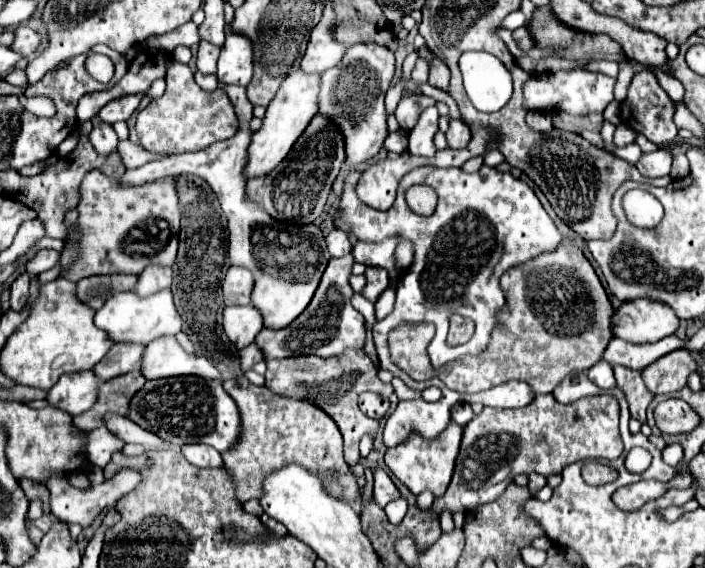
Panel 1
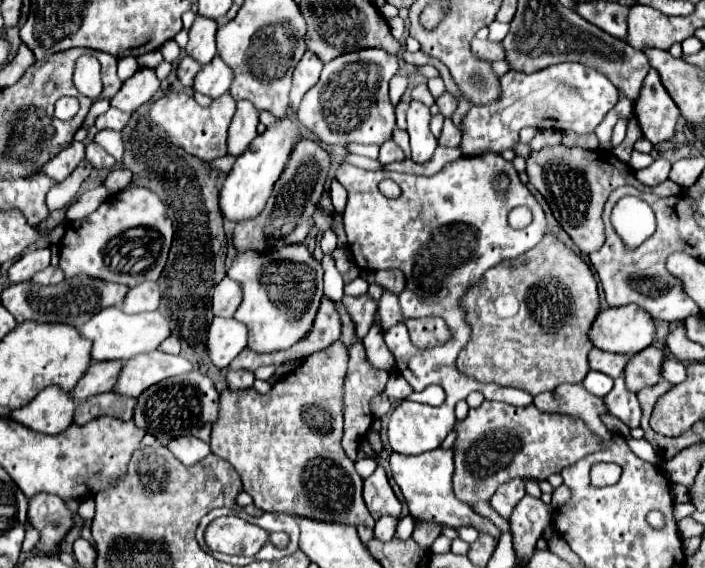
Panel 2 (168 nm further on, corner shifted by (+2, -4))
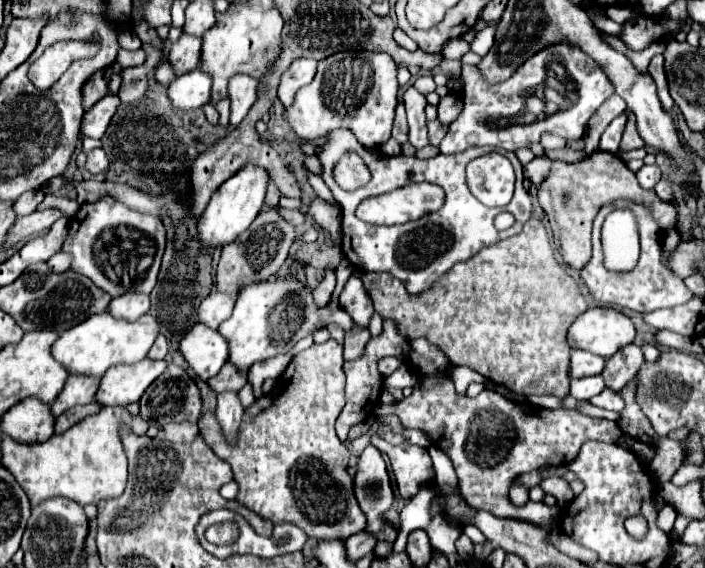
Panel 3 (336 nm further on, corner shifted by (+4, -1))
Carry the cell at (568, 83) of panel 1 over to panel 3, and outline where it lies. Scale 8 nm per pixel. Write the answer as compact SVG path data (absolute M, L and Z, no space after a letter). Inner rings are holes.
M568 42L546 46L546 50L530 56L506 82L490 84L482 76L478 76L478 72L464 72L462 80L466 82L466 88L462 92L464 110L448 126L448 134L440 144L442 154L456 154L466 148L484 144L492 144L504 150L518 150L540 142L542 134L556 134L566 140L584 138L592 114L610 94L614 94L614 86L606 78L602 66L598 66L598 62L592 62L586 52L578 50L578 46L570 46ZM538 86L556 88L564 96L566 106L558 108L554 114L546 114L540 118L530 116L530 112L526 110L526 96L532 94Z

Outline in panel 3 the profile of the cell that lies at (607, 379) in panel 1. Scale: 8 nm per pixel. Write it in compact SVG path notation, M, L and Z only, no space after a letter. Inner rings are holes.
M588 376L580 380L572 380L570 384L570 396L576 400L590 400L592 396L600 394L604 390L604 380L602 376Z

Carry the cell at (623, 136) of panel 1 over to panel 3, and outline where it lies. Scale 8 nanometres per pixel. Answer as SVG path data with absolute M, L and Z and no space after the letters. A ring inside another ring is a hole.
M630 114L630 116L628 116L628 122L626 122L626 130L624 130L624 136L622 136L620 148L622 148L622 150L634 150L634 148L644 148L644 140L640 138L640 134L638 134L638 130L636 130L634 114Z

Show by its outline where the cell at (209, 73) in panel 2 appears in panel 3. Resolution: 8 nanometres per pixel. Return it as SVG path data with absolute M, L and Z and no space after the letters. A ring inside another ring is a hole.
M198 68L178 76L168 84L168 98L170 104L178 110L194 110L204 106L210 100L210 86L212 80Z

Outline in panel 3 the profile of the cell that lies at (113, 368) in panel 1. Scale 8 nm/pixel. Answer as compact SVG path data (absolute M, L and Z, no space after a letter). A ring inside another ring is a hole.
M70 376L62 388L62 392L58 394L58 398L54 400L54 404L50 406L50 412L54 416L60 416L62 412L66 412L72 406L78 404L90 404L94 400L94 394L98 390L100 378L90 378L90 376Z

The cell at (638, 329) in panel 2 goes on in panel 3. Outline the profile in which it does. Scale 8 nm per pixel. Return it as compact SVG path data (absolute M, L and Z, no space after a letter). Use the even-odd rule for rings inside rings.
M590 308L570 326L568 344L570 348L610 358L620 348L632 344L634 336L634 324L622 312L614 308Z

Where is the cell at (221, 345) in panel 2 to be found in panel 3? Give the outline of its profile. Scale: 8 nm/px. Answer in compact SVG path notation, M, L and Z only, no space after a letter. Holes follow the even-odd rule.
M194 324L180 340L180 352L194 374L202 380L220 372L228 358L228 342L218 330L210 330L204 324Z

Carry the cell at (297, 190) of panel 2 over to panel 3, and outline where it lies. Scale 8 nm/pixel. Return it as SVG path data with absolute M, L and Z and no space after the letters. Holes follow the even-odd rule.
M268 210L264 214L258 214L256 220L250 224L242 236L234 244L228 244L222 248L222 256L216 268L216 290L226 292L226 294L236 294L240 286L250 284L250 282L262 282L270 280L272 276L278 274L278 270L284 266L288 258L288 250L296 238L296 228L288 224L278 210Z

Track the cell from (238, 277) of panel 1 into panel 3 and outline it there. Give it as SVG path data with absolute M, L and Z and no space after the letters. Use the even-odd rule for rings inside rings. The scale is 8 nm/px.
M210 292L200 308L198 308L198 320L204 324L204 326L210 326L210 328L218 328L226 318L230 318L232 314L232 308L234 308L234 298L228 296L228 294L220 294L220 292Z

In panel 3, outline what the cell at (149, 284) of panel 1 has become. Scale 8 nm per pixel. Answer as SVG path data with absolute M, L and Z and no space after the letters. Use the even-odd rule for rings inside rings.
M124 294L110 302L108 312L112 318L122 318L126 322L136 322L150 310L150 298L146 294Z

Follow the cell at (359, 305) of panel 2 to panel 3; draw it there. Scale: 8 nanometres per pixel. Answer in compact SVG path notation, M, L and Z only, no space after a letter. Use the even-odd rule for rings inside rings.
M354 324L354 328L344 338L344 360L360 358L368 340L370 340L370 332L366 328L360 328L358 324Z

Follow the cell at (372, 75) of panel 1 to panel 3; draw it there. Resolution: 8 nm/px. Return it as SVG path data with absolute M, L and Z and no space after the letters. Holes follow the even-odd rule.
M338 52L330 58L324 58L318 62L318 72L310 84L298 90L294 96L294 104L284 110L284 120L288 126L296 132L300 138L316 140L330 130L336 128L348 128L354 132L354 136L366 146L366 148L378 148L382 146L392 132L392 120L394 120L394 108L396 108L396 92L398 92L398 80L396 80L396 64L394 60L384 52Z

